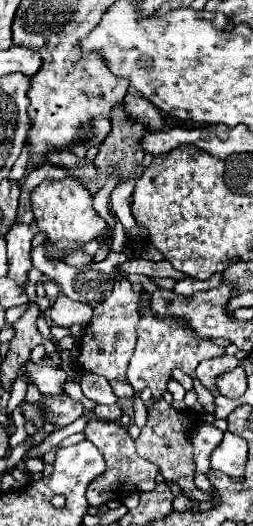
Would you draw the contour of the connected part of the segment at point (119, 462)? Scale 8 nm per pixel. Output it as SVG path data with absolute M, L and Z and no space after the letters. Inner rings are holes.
M91 419L83 433L85 433L85 439L89 439L101 451L101 455L105 457L105 463L107 463L105 473L99 479L95 479L91 483L91 487L87 489L87 501L93 507L105 505L107 501L113 501L113 499L121 501L121 495L129 495L133 491L145 493L145 491L152 491L156 487L157 484L154 480L159 474L159 468L152 463L147 463L145 459L141 459L137 455L135 443L129 437L127 427L123 427L121 423L115 423L115 421L103 423L99 419ZM101 491L105 491L105 493L101 493Z

